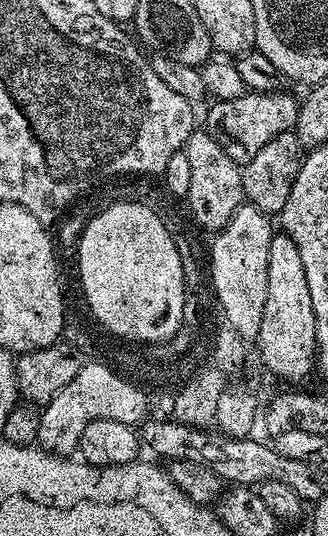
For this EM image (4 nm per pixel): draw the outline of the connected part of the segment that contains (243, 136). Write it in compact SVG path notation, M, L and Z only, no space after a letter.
M245 91L238 98L225 101L213 100L212 106L208 109L207 133L216 140L218 147L222 147L222 151L226 151L226 155L230 155L230 159L238 163L254 159L254 155L258 155L258 151L262 151L262 147L266 147L266 143L274 139L274 135L296 128L300 107L297 98L294 99L290 94L284 92L253 93Z

